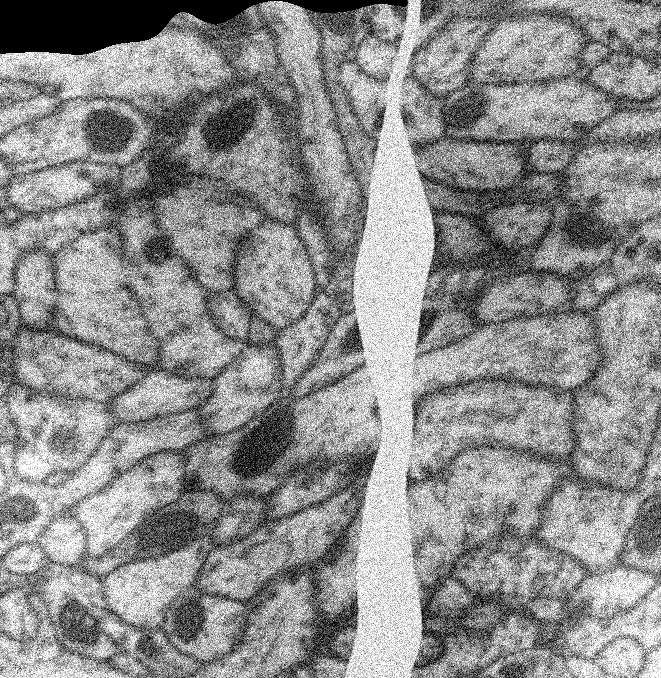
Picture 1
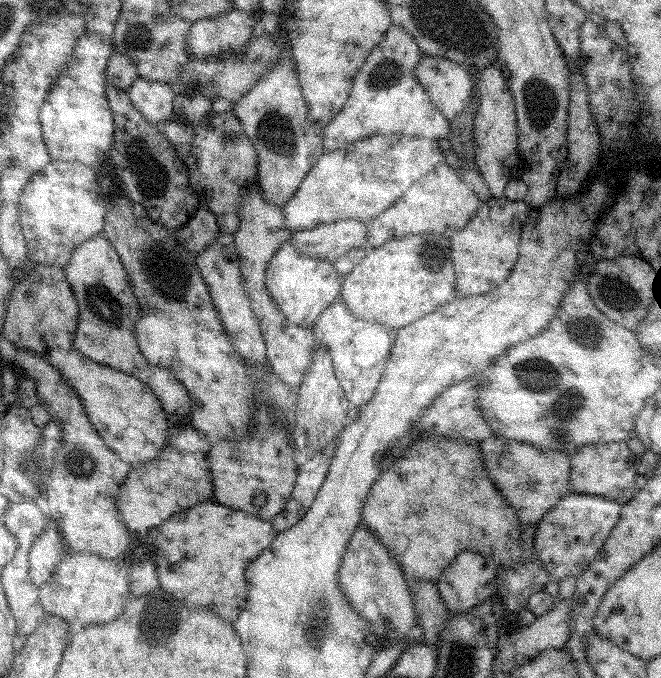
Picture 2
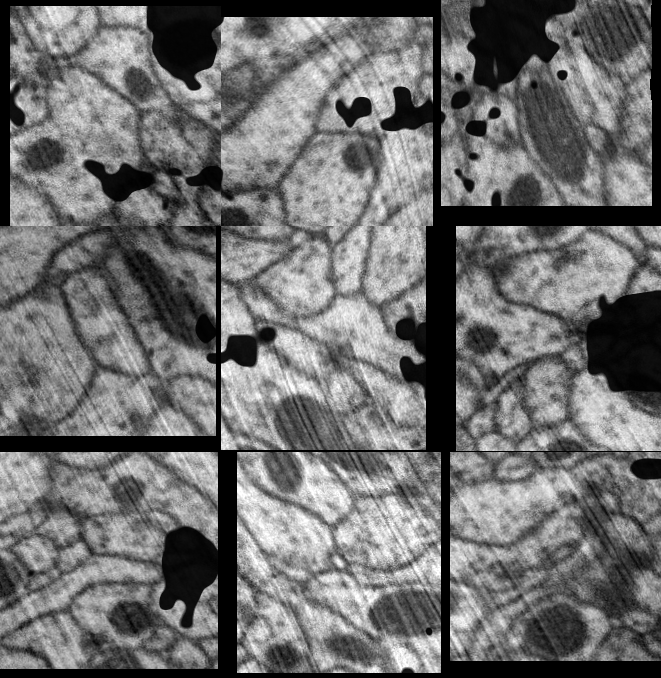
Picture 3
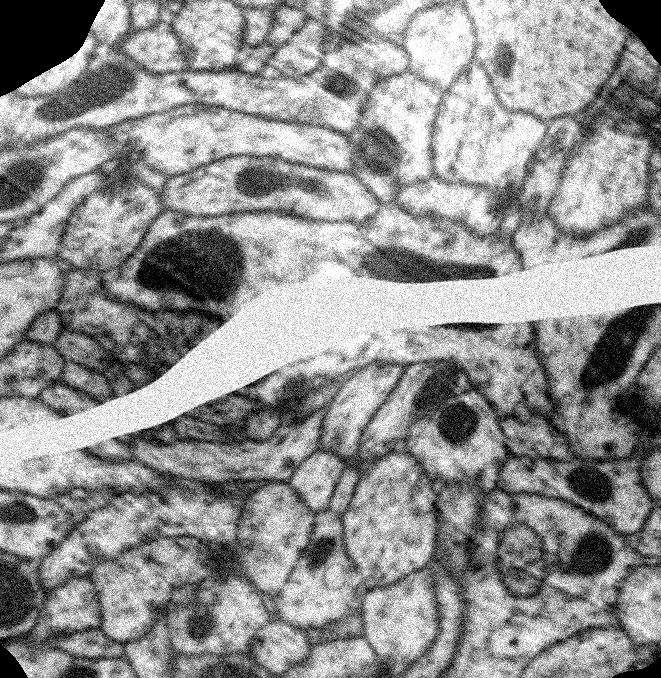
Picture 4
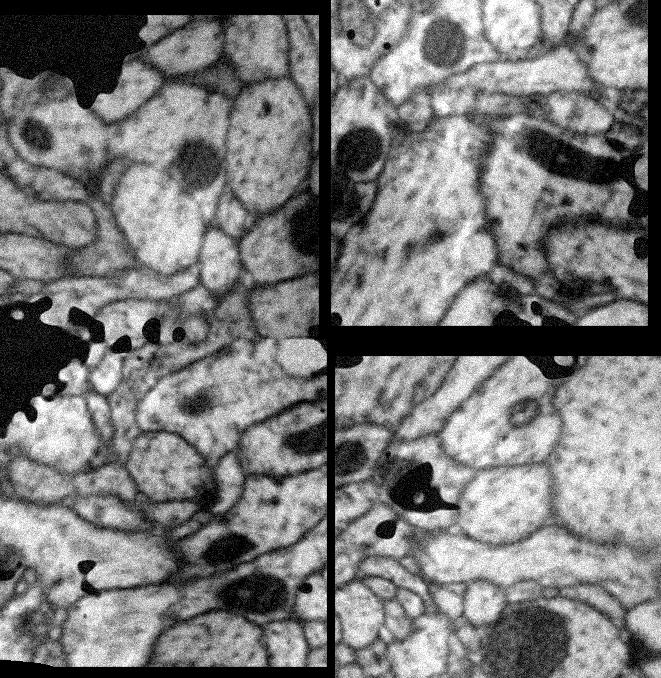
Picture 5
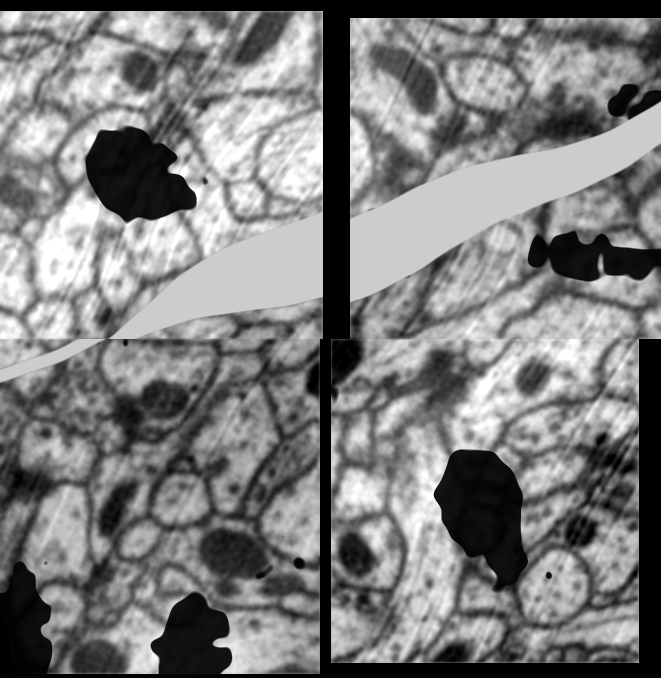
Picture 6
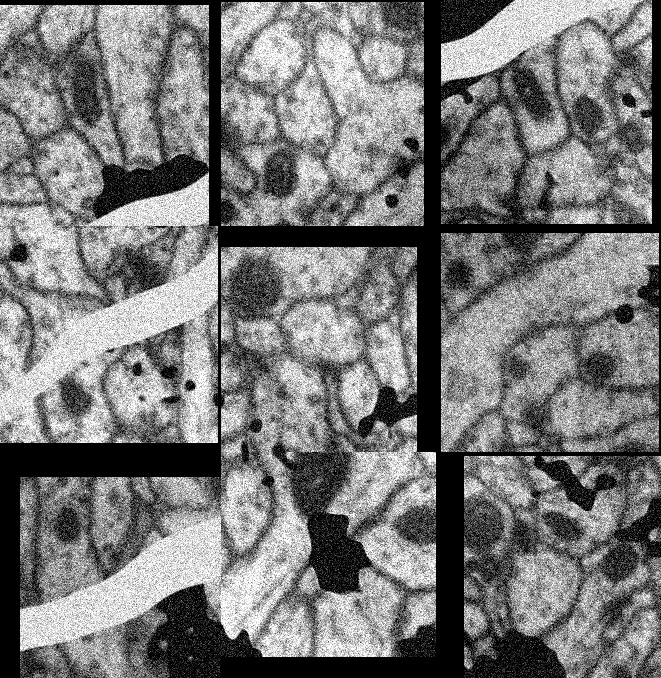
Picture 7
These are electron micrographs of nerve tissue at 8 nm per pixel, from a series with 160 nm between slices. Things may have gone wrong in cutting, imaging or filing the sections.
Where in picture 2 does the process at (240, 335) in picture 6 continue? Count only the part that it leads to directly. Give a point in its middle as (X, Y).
(288, 146)

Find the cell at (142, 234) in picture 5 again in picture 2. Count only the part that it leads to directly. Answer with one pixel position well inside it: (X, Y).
(364, 179)

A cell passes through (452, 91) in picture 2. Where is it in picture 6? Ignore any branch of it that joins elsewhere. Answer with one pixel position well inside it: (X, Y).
(116, 278)

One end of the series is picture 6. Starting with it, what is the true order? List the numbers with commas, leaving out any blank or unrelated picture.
6, 1, 7, 2, 3, 4, 5

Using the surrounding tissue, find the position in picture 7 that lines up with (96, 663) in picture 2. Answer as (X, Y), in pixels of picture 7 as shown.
(322, 270)

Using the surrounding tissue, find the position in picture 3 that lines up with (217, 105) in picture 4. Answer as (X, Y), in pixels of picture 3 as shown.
(256, 543)

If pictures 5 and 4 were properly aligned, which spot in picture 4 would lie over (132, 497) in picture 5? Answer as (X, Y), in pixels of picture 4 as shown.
(46, 225)

